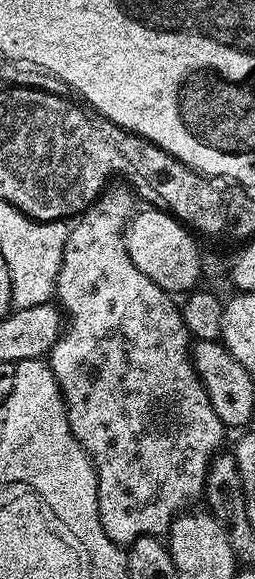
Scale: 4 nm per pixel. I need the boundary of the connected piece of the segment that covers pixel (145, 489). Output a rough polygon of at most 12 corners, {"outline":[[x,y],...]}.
{"outline":[[129,186],[69,228],[48,352],[104,533],[165,536],[224,428]]}

